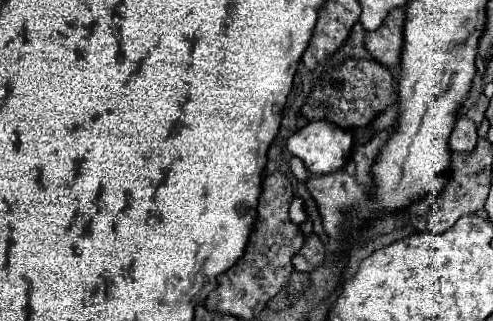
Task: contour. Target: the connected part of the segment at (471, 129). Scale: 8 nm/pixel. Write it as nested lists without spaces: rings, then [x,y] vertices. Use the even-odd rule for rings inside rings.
[[[457,116],[453,132],[449,136],[449,148],[469,152],[473,150],[473,144],[477,144],[477,126],[467,116]]]

